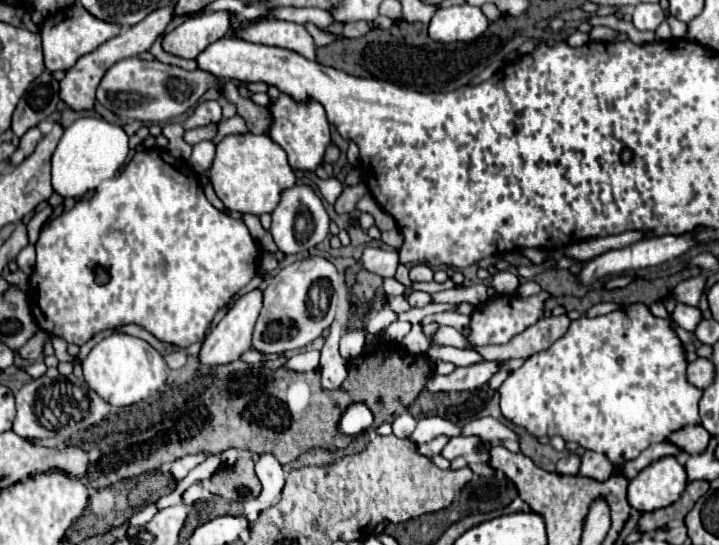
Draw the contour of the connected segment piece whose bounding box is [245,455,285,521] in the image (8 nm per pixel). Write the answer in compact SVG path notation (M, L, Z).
M261 455L261 459L255 463L255 473L261 477L263 491L261 491L261 499L257 499L257 507L245 513L249 521L253 521L267 505L273 505L275 501L279 501L279 493L285 481L285 473L281 465L271 455Z

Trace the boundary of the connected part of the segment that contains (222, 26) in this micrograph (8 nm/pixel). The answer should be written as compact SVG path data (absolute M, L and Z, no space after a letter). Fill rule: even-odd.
M211 11L207 15L183 21L179 27L165 33L163 49L183 59L195 59L227 33L229 15L229 11Z

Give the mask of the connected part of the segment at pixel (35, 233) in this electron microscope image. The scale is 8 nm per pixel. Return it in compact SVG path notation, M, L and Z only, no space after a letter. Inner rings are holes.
M47 206L43 210L36 213L35 216L27 223L27 231L28 231L30 244L32 245L36 244L39 238L39 234L42 229L42 226L49 219L52 212L53 212L53 208L50 206Z

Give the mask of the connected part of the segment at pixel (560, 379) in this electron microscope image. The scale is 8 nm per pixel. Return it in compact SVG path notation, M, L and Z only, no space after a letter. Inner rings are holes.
M631 305L629 311L613 311L609 315L603 315L603 317L595 317L595 319L589 319L589 317L581 317L577 321L571 323L569 331L565 333L565 337L561 337L559 341L555 341L547 351L543 353L537 353L537 355L531 355L525 365L521 369L517 369L515 373L511 373L507 377L507 381L499 387L499 395L501 395L501 411L503 415L515 423L515 425L521 425L525 427L529 433L541 437L541 435L561 435L565 441L575 441L579 443L581 447L585 449L591 449L591 451L597 451L597 453L605 453L609 457L609 461L613 465L619 465L627 459L635 459L645 447L653 445L653 443L659 443L665 439L667 433L675 431L675 429L681 429L685 425L695 425L699 423L699 413L697 413L697 403L699 403L699 397L701 397L701 389L693 387L687 377L685 377L685 367L687 367L687 361L685 361L685 353L681 349L681 341L677 339L675 331L671 329L671 323L669 319L659 319L659 317L653 317L651 311L645 307L645 305Z

